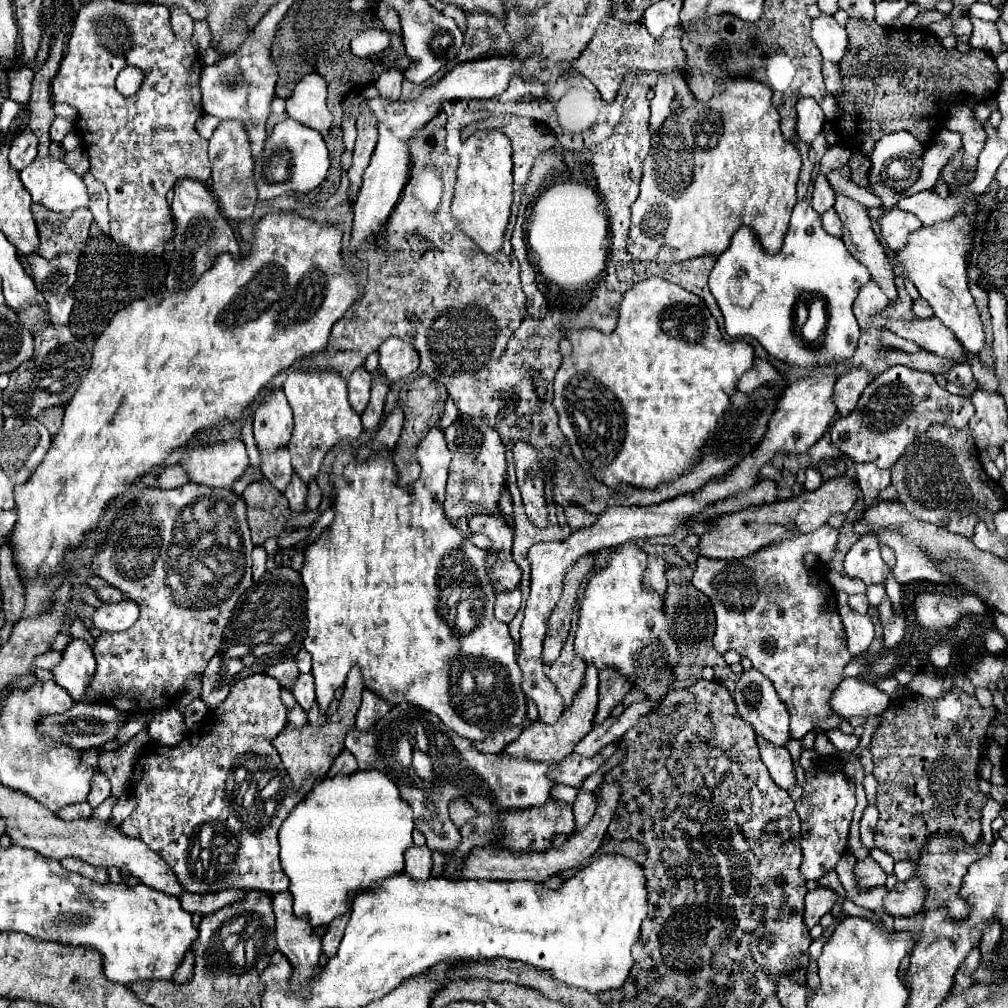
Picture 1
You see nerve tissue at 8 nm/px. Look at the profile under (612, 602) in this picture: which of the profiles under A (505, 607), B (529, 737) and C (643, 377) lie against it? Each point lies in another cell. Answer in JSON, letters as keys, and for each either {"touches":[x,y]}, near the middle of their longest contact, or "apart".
{"A":"apart","B":{"touches":[592,665]},"C":"apart"}

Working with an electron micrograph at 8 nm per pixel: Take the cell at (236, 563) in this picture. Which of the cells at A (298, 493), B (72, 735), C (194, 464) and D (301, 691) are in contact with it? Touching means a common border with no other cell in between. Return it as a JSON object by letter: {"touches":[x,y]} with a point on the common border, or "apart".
{"A":"apart","B":{"touches":[104,702]},"C":{"touches":[210,486]},"D":"apart"}

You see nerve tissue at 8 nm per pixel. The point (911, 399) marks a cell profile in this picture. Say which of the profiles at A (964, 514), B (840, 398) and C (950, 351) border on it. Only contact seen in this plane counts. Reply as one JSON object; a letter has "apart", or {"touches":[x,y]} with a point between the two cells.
{"A":{"touches":[923,432]},"B":{"touches":[859,398]},"C":"apart"}

